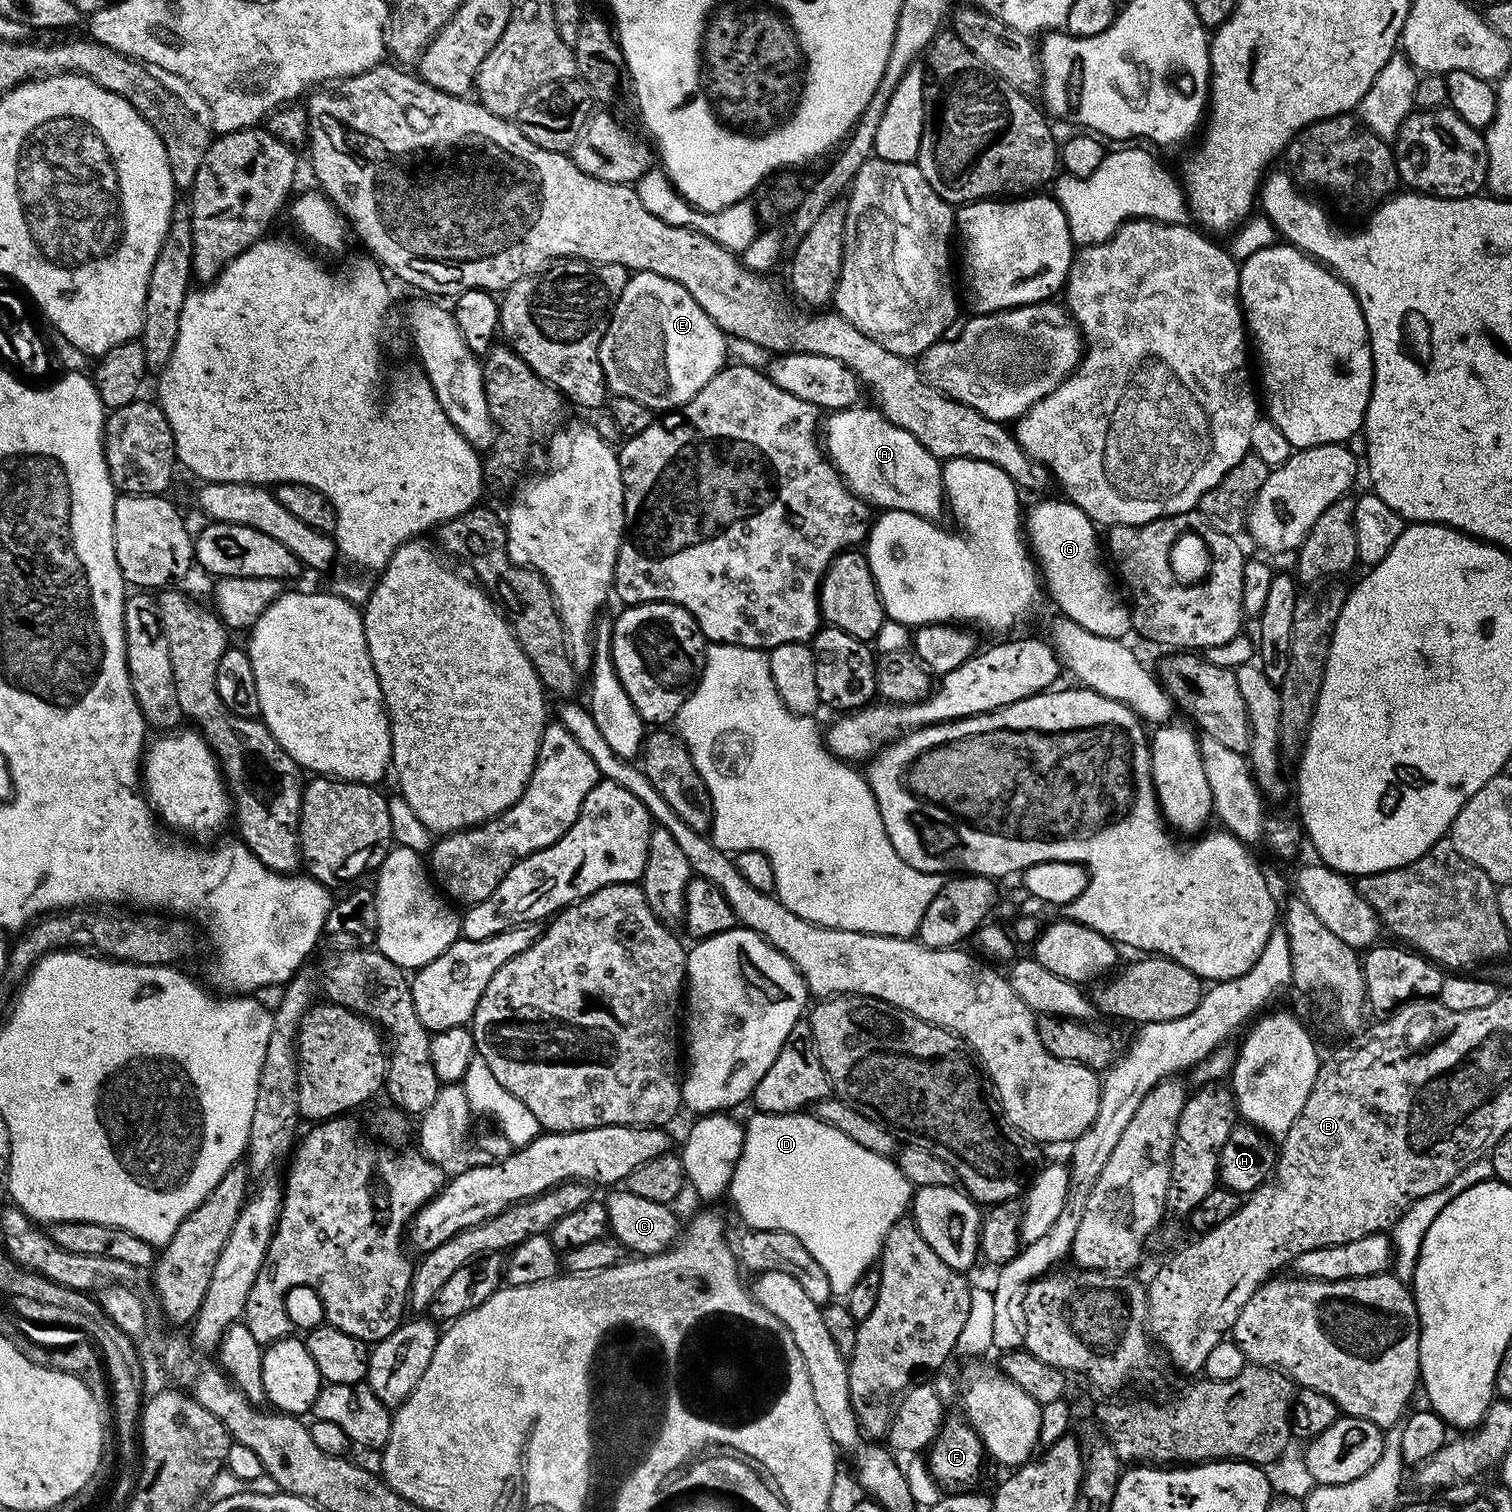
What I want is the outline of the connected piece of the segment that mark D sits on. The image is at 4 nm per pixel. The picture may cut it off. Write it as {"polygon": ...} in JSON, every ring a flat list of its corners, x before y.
{"polygon":[[769,1112,752,1114,744,1128,742,1174,743,1170,744,1192,734,1193,732,1200,736,1203,736,1210,741,1218,748,1223,747,1227,752,1230,778,1230,786,1234,794,1234,794,1238,798,1238,798,1242,802,1242,802,1246,806,1246,806,1250,810,1250,814,1262,818,1262,818,1266,822,1266,822,1274,826,1274,826,1278,830,1278,832,1291,840,1298,847,1297,851,1288,864,1276,864,1273,877,1263,890,1226,894,1226,894,1222,901,1220,909,1211,914,1195,911,1182,902,1174,899,1163,895,1159,879,1156,866,1150,866,1146,858,1146,858,1142,850,1142,850,1138,846,1138,846,1134,842,1134,842,1130,834,1130,834,1126,826,1126,826,1122,822,1122,814,1114,789,1114,787,1116]]}

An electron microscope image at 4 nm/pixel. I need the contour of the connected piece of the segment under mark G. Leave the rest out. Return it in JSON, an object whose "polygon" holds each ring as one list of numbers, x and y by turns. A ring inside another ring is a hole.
{"polygon":[[1059,499,1044,500,1026,512,1026,540,1038,565,1043,587,1065,617,1091,634,1116,640,1127,637,1126,634,1132,632,1130,604,1106,563,1101,537,1100,540,1096,537,1097,525,1079,506]]}

